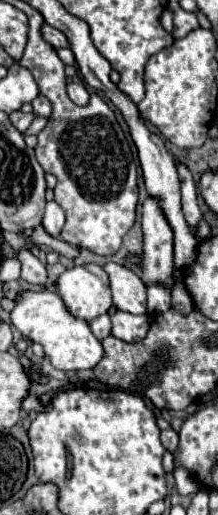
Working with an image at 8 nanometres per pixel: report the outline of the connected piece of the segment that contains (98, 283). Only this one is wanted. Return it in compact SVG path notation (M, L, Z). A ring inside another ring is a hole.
M95 263L67 269L57 281L57 291L71 315L85 321L93 321L111 307L109 277Z

